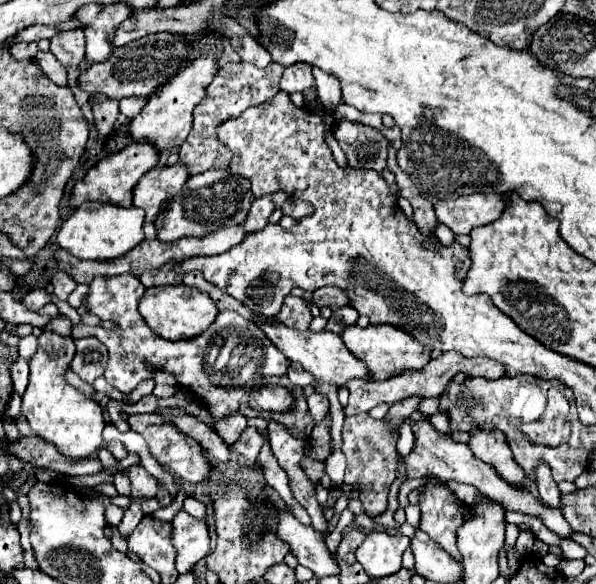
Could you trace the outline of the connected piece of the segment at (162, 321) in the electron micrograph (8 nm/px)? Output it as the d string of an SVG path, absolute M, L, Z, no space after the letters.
M164 285L164 287L146 289L138 311L148 323L148 327L168 341L182 341L182 339L198 337L212 325L212 321L218 315L218 309L214 301L210 299L210 295L188 285L172 285L172 287Z

